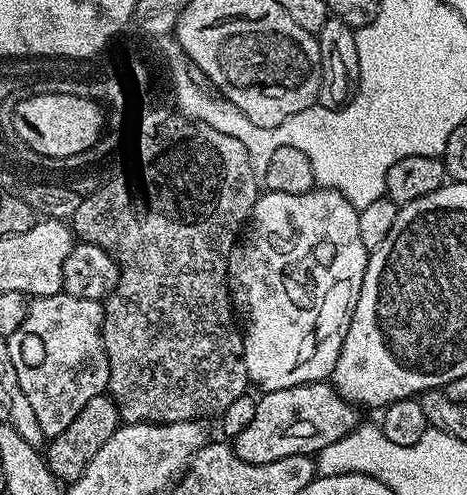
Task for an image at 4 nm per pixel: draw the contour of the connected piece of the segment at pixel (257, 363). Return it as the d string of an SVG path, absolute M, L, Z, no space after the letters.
M321 187L307 193L275 193L265 191L258 194L257 203L253 206L252 216L240 236L239 242L229 255L229 294L235 304L236 310L243 316L243 338L245 340L245 364L249 374L250 384L254 388L261 387L262 392L275 389L291 389L295 385L304 383L320 383L328 380L335 369L335 361L341 352L341 340L344 339L347 329L351 325L353 310L363 285L365 270L369 264L370 248L363 245L363 237L359 231L358 208L347 201L347 197L340 191L332 191L329 187Z

